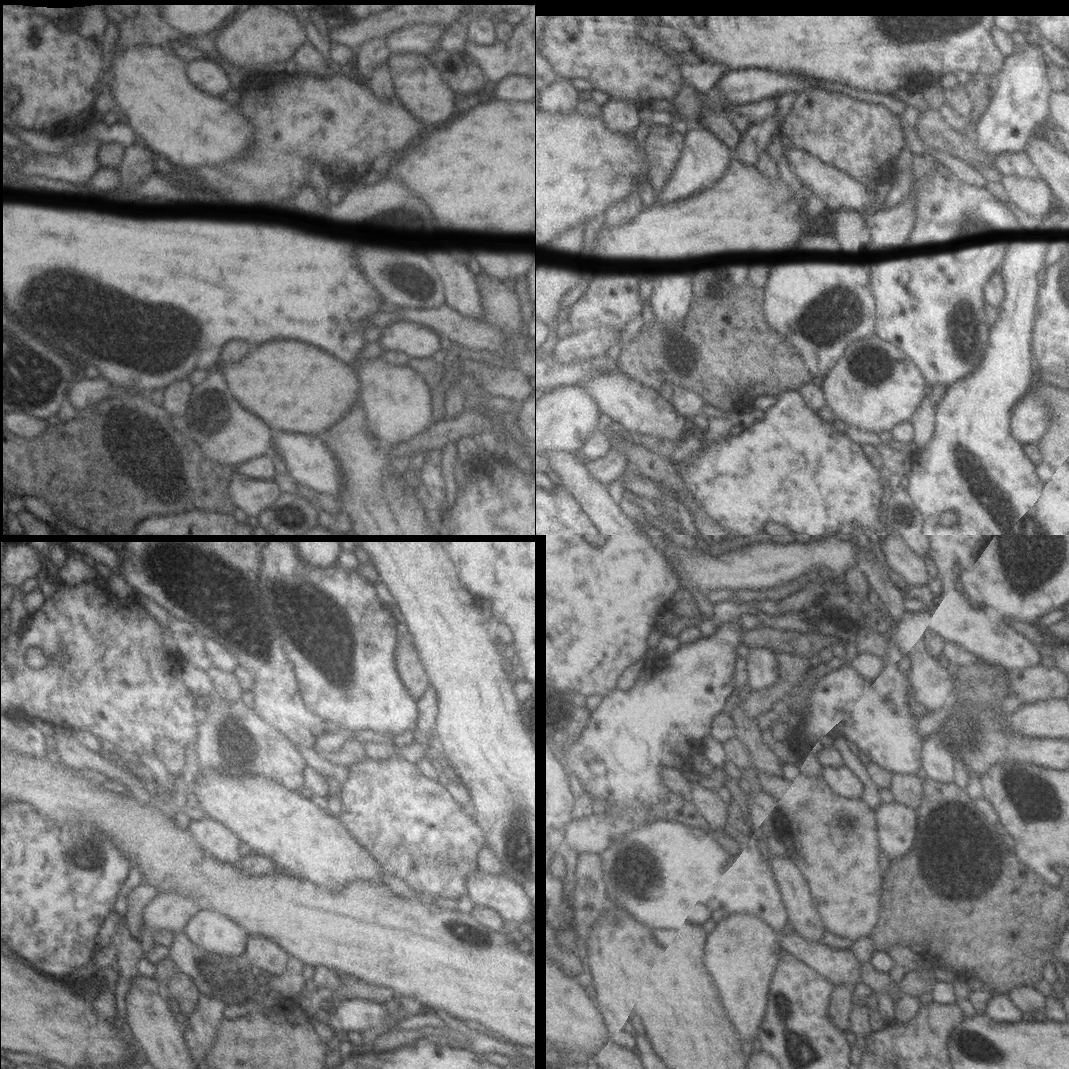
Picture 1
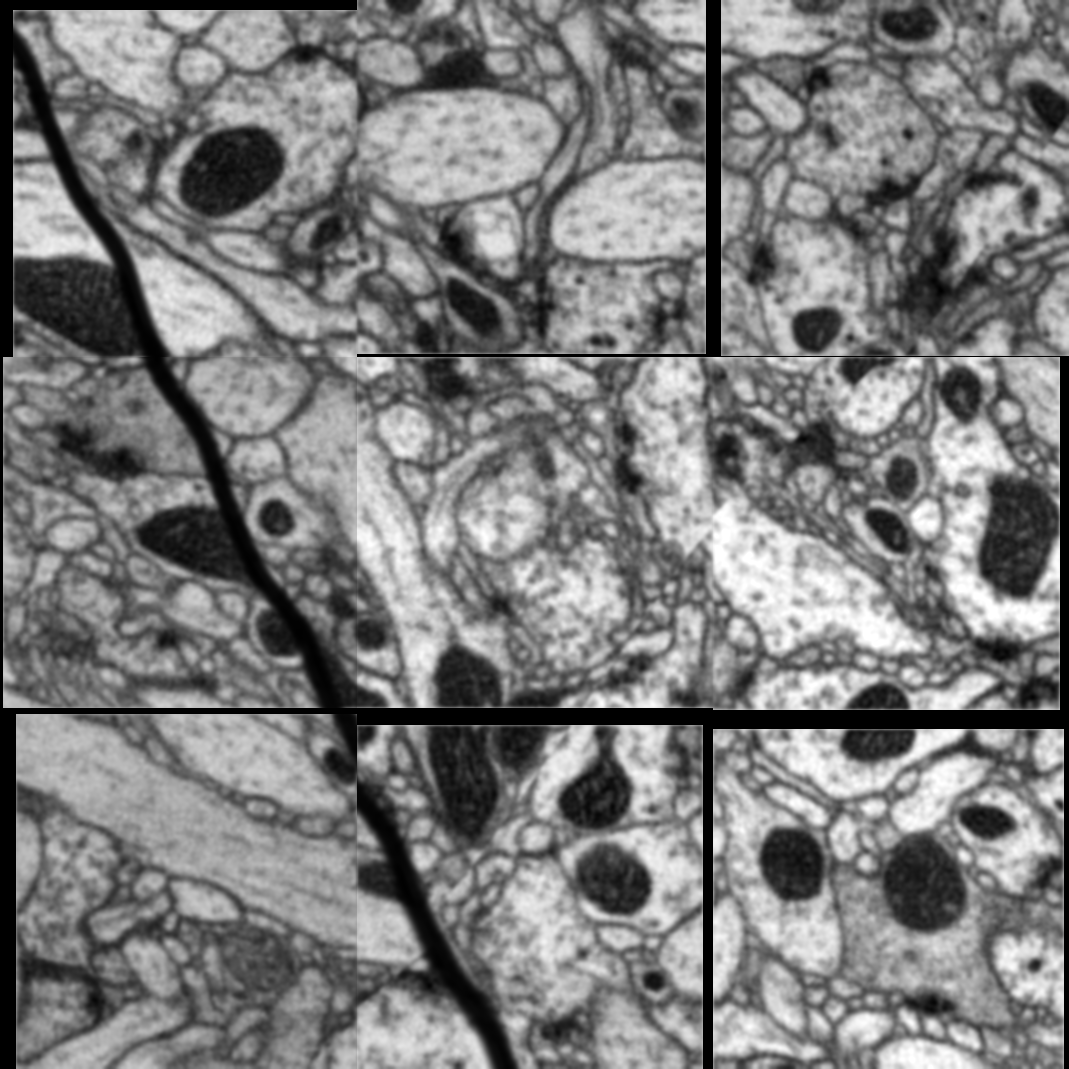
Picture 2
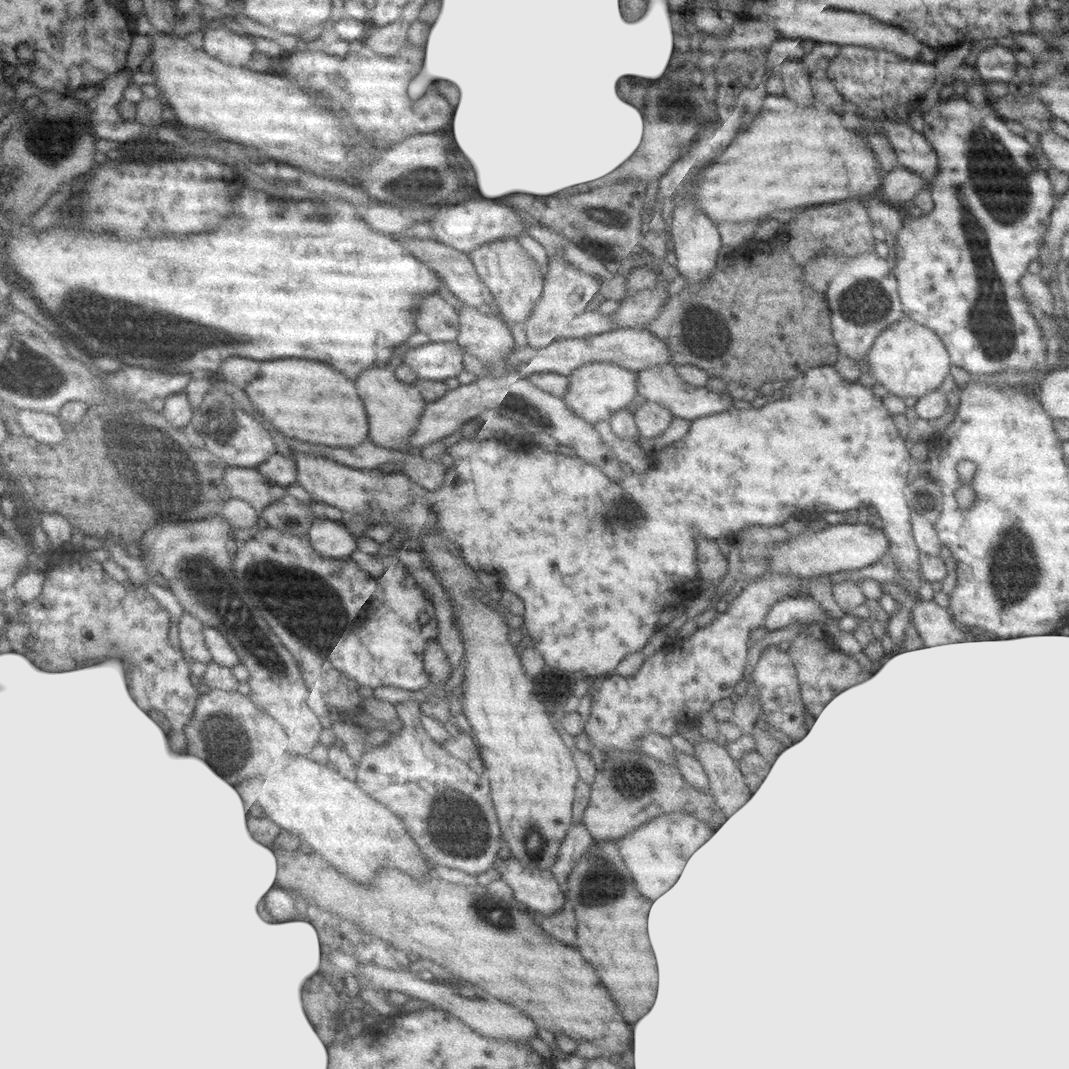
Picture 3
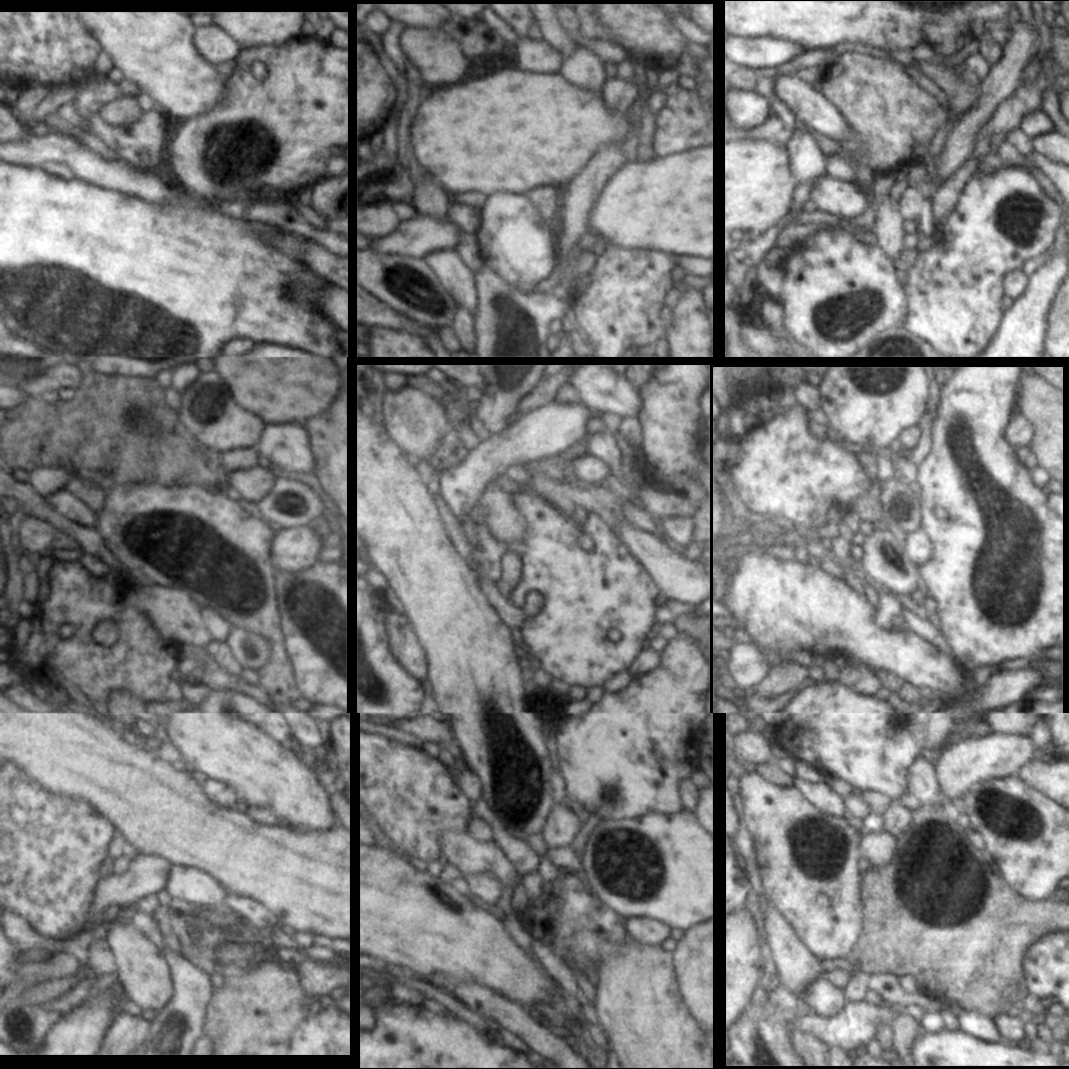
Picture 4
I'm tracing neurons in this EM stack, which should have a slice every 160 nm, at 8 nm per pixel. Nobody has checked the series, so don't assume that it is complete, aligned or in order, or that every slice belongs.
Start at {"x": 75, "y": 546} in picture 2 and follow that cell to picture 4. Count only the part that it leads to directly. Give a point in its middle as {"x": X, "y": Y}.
{"x": 37, "y": 535}

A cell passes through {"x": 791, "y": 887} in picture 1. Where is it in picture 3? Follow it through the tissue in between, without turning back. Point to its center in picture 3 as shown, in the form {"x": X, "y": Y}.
{"x": 730, "y": 792}

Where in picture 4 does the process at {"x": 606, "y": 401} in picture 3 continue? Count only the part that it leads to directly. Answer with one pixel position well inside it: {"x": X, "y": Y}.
{"x": 548, "y": 431}

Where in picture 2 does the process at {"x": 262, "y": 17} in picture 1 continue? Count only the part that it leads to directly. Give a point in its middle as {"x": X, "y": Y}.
{"x": 255, "y": 37}

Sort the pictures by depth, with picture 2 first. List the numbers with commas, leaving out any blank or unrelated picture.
2, 4, 1, 3

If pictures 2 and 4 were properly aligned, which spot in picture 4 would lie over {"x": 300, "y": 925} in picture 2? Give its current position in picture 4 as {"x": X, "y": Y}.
{"x": 269, "y": 907}

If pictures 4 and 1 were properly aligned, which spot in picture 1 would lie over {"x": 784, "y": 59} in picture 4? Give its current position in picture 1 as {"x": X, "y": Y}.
{"x": 748, "y": 98}

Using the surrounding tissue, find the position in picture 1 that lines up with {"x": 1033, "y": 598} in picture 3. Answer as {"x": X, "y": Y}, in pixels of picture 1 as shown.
{"x": 1047, "y": 577}

